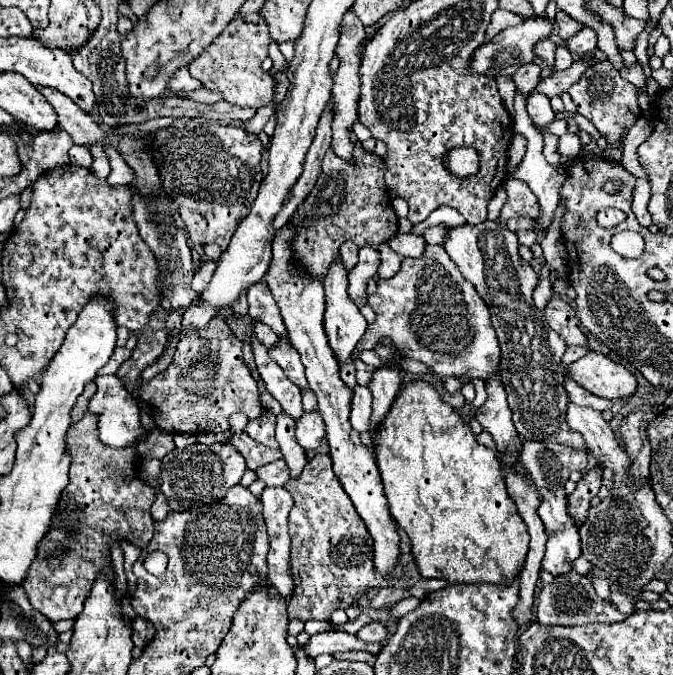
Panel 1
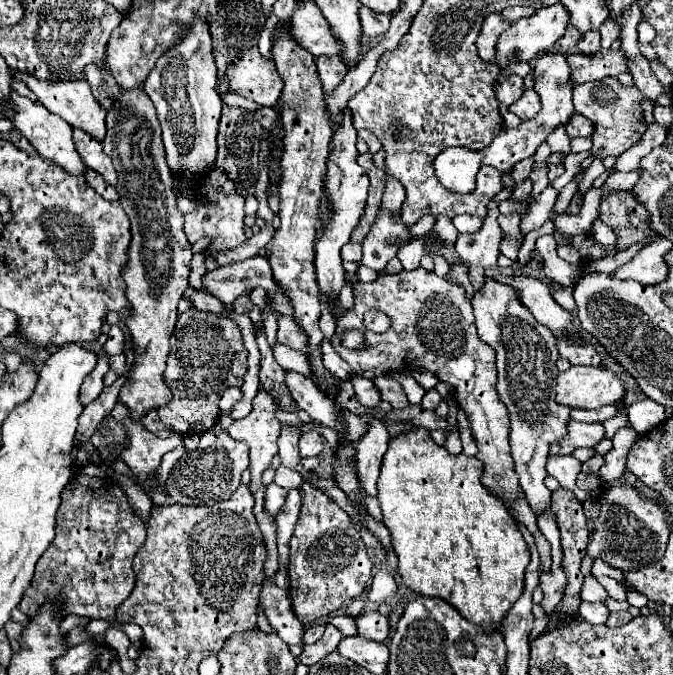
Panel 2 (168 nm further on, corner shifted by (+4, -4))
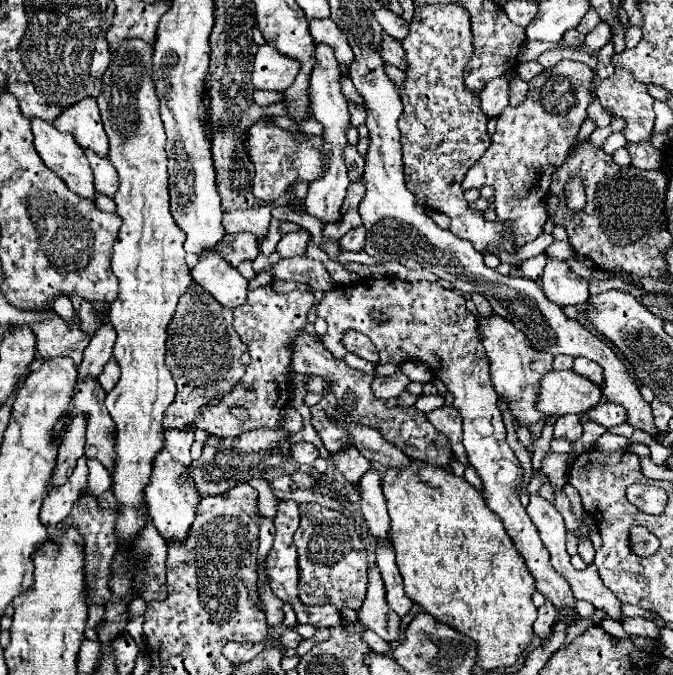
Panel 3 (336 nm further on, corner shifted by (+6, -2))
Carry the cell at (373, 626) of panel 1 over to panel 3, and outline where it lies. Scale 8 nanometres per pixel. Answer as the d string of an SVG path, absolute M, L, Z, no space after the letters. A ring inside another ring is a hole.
M370 568L368 572L368 594L364 598L362 608L358 610L360 622L376 632L386 642L394 642L400 636L400 616L392 612L384 598L384 582L378 568Z

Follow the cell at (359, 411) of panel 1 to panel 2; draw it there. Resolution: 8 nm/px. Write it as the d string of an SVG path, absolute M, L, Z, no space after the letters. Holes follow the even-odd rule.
M352 376L350 378L352 384L354 384L354 390L356 390L356 398L360 404L364 406L378 406L382 402L380 394L378 394L378 388L374 386L372 380L368 378L358 378L358 376Z

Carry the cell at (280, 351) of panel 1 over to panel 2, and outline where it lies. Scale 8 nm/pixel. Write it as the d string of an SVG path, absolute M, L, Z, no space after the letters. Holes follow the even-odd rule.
M286 372L286 386L290 388L296 404L306 410L314 422L336 430L352 444L358 444L358 438L366 434L366 420L342 410L338 404L326 398L326 394L318 390L310 378L304 378L296 372Z

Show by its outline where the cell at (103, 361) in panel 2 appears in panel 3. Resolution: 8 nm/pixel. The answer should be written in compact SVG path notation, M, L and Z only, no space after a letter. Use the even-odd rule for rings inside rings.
M104 324L96 334L94 338L90 340L88 348L84 350L84 360L82 364L78 366L78 376L80 380L86 380L86 378L96 378L104 366L108 364L108 360L112 358L112 352L114 352L114 342L116 342L116 330L112 328L112 324Z

